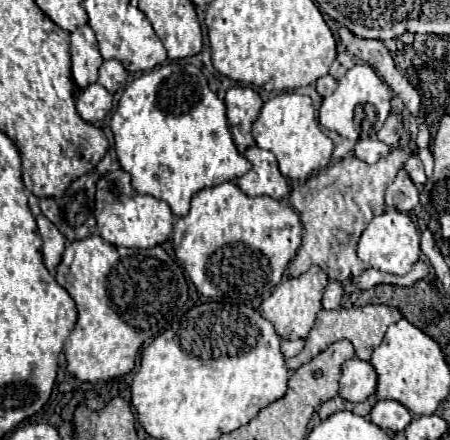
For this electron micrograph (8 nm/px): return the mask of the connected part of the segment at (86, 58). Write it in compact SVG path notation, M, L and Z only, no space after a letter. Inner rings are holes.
M83 25L71 33L71 73L77 87L85 89L97 81L103 57L97 49L93 29Z

